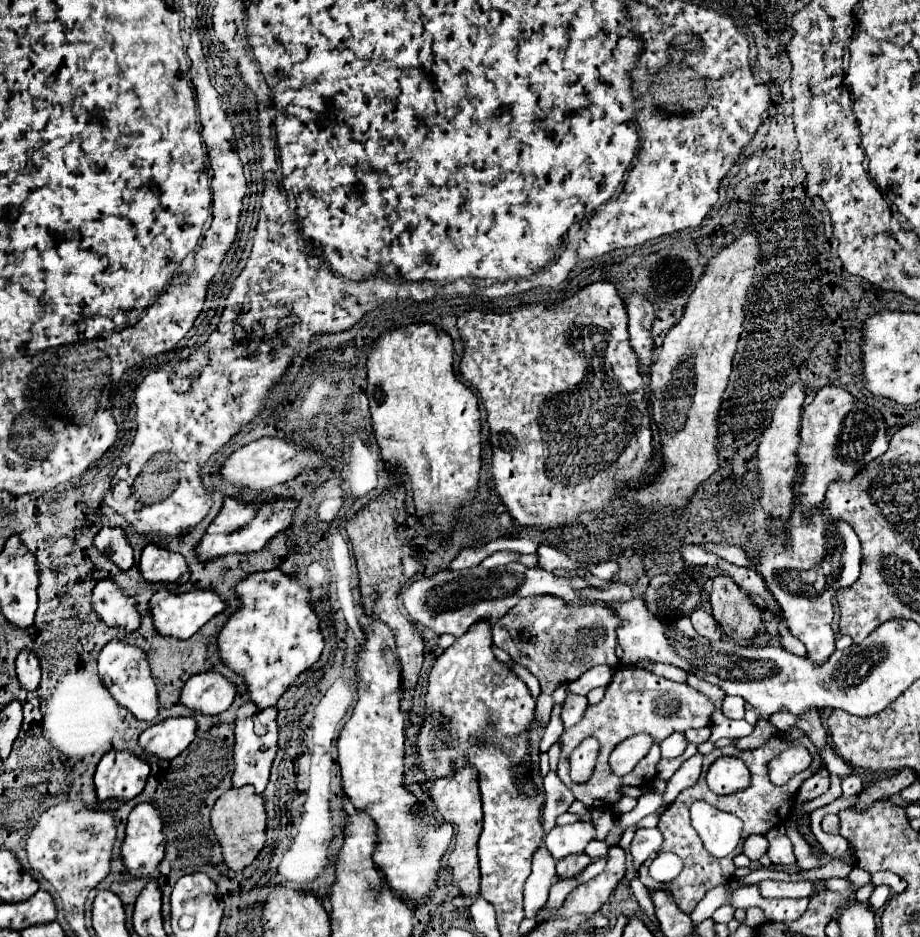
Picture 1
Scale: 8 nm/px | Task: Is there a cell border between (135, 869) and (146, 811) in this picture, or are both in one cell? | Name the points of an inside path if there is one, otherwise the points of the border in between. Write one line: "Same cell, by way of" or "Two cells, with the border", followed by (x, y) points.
Same cell, by way of (151, 831)

